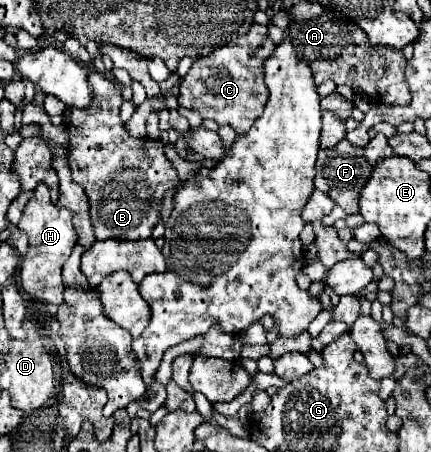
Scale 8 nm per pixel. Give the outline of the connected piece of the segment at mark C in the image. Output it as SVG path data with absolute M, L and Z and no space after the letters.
M253 23L247 35L215 49L207 57L199 57L191 65L189 73L181 77L179 83L179 105L197 111L203 119L213 119L217 125L231 125L237 135L245 135L257 117L261 117L269 95L263 81L263 63L273 55L273 49L275 43L267 33L267 25Z

